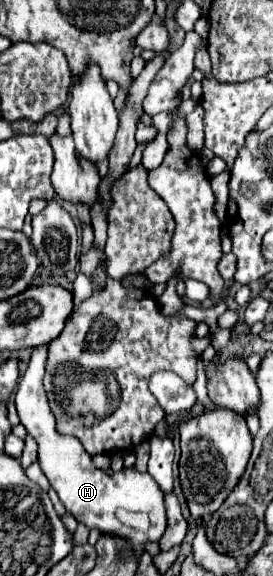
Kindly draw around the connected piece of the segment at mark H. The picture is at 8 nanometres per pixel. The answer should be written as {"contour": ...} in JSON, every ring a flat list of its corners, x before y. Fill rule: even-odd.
{"contour":[[38,346,34,348,28,370,16,390,16,410,26,432,38,442,38,460,42,472,48,478,50,486,60,496,66,510,72,512,78,522,84,522,88,528,96,528,102,534,114,534,118,538,128,540,128,548,122,550,122,556,136,554,140,558,140,554,144,552,144,542,148,540,158,542,164,534,166,528,166,510,162,502,164,492,148,472,138,472,134,466,112,474,94,468,92,458,86,454,86,450,82,450,82,444,76,438,62,436,56,432,54,414,48,408,46,392,42,386,44,364,46,364,46,346],[124,514,132,514,132,524,121,519,124,517,120,516]]}

